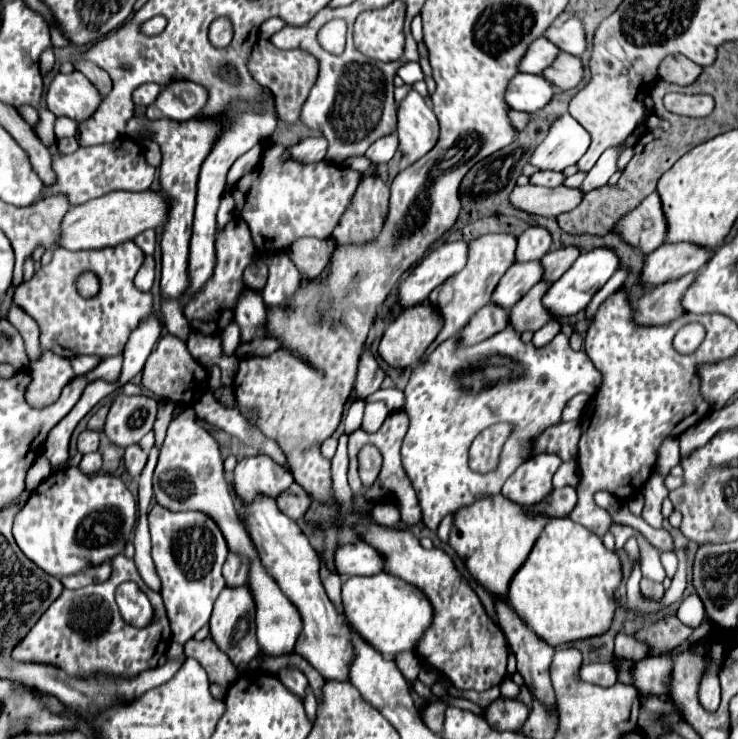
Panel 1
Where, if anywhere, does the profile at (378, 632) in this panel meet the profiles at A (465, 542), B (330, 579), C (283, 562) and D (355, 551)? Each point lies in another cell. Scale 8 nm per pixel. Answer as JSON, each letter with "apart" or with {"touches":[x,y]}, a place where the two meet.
{"A":"apart","B":{"touches":[340,593]},"C":{"touches":[346,620]},"D":{"touches":[363,575]}}

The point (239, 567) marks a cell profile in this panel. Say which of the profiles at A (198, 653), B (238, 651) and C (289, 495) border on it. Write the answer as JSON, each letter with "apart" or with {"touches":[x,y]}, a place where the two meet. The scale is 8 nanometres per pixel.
{"A":"apart","B":{"touches":[236,586]},"C":"apart"}

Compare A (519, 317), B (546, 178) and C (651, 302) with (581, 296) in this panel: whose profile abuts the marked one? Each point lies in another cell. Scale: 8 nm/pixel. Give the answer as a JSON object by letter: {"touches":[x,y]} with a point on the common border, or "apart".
{"A":{"touches":[543,303]},"B":"apart","C":"apart"}

